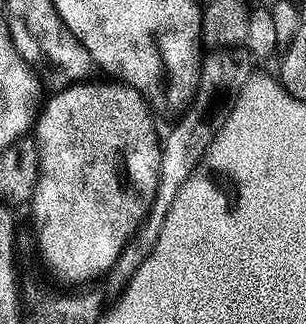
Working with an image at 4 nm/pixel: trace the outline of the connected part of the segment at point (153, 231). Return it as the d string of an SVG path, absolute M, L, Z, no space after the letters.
M214 50L209 53L211 56L201 61L200 67L198 69L198 88L194 91L194 99L190 101L188 107L181 113L182 116L178 120L178 125L175 126L174 129L171 130L170 133L165 133L164 139L161 141L162 146L162 154L161 154L161 162L160 162L160 174L157 178L157 186L156 186L156 194L153 196L152 206L149 208L145 218L142 220L141 226L134 232L133 238L124 246L124 250L121 251L121 254L118 255L117 261L113 263L113 266L105 273L103 282L102 282L102 289L103 289L103 297L110 302L118 300L120 294L123 293L123 290L127 288L128 282L131 280L132 275L144 264L144 259L148 258L148 255L151 254L152 249L156 246L156 241L160 238L160 231L164 228L164 221L168 216L168 211L171 210L174 201L178 200L178 196L180 194L180 187L184 186L184 182L191 177L193 170L195 170L196 166L199 165L200 161L204 158L204 154L208 150L208 146L210 143L214 141L216 138L216 134L222 127L224 126L224 122L228 118L228 114L232 110L232 106L236 102L236 98L240 94L240 90L244 90L244 86L250 81L252 75L252 69L250 69L251 61L248 59L247 53L242 50Z

